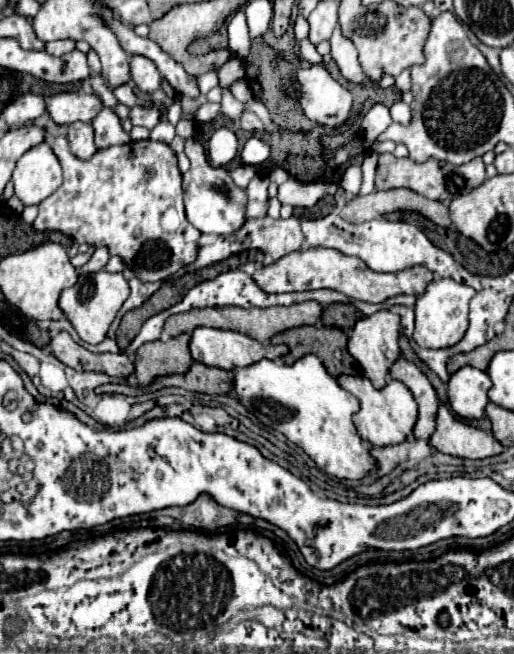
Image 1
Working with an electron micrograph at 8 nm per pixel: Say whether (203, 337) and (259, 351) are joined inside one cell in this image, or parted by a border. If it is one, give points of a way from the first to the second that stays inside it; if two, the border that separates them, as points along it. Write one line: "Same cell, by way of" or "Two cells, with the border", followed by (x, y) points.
Same cell, by way of (231, 345)

